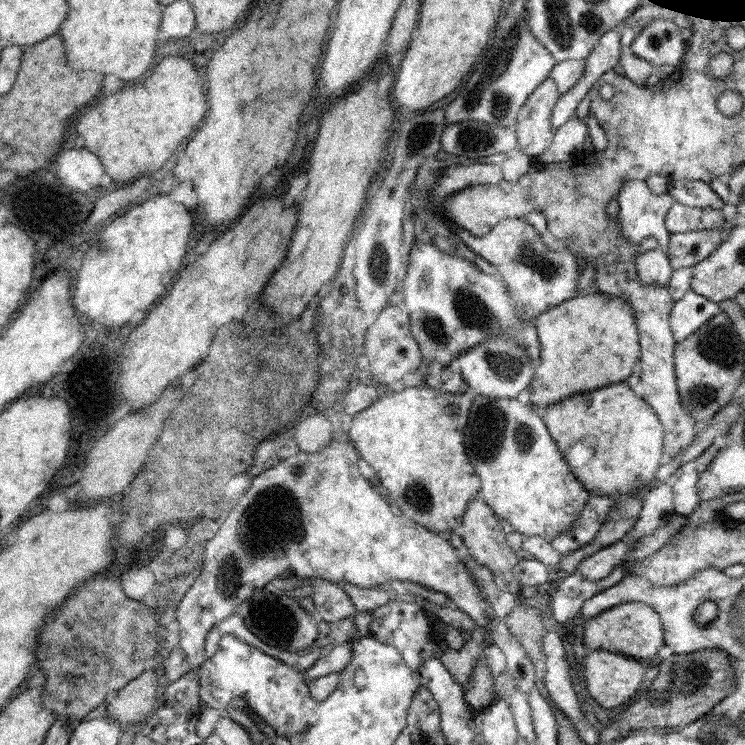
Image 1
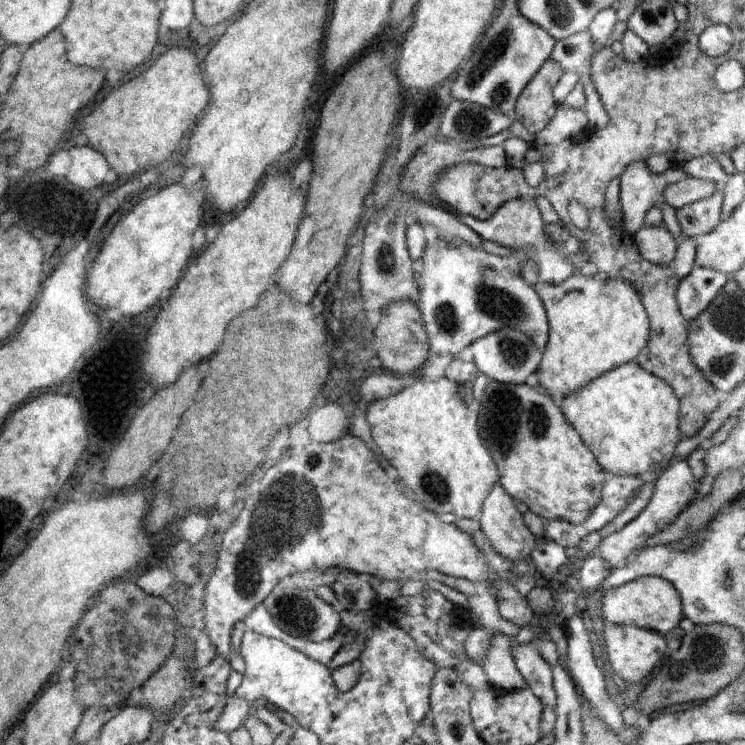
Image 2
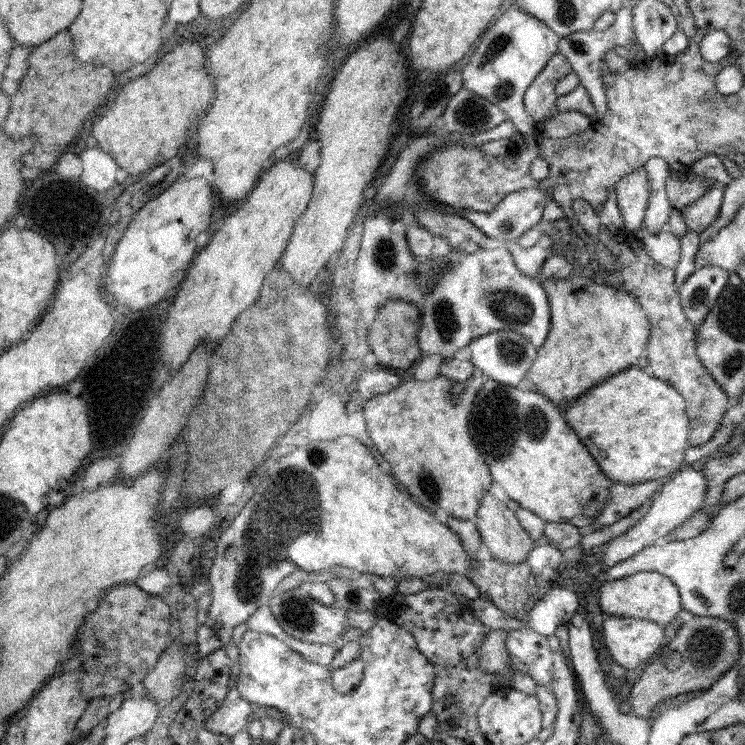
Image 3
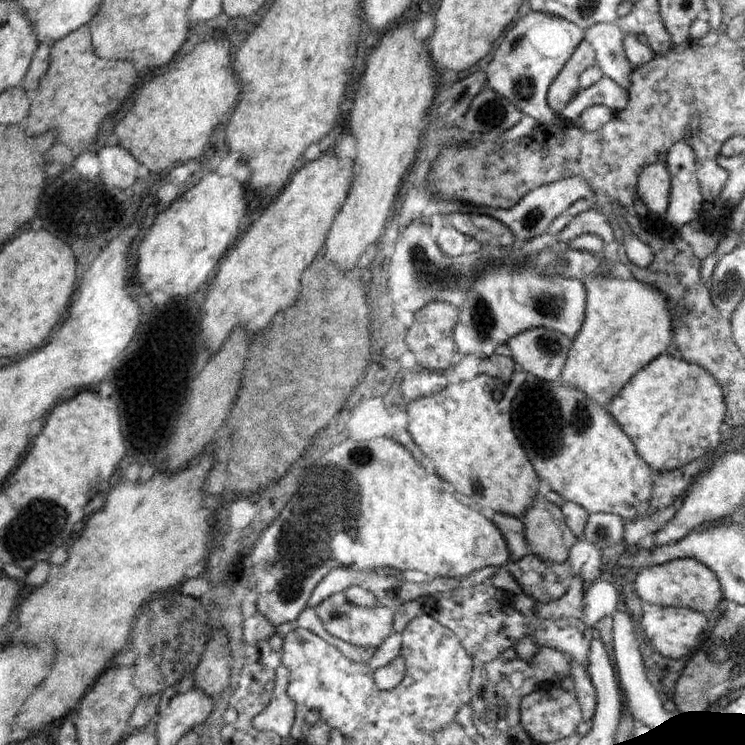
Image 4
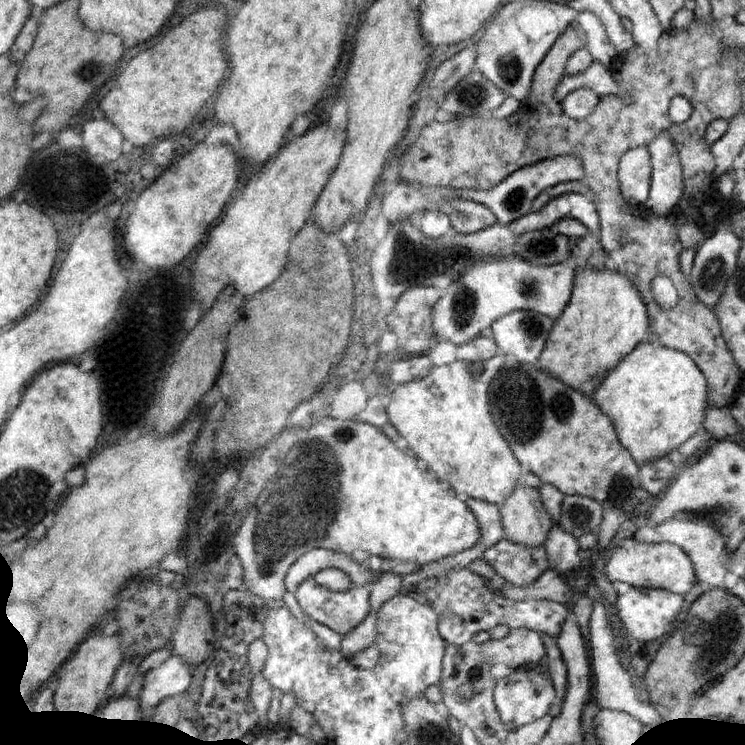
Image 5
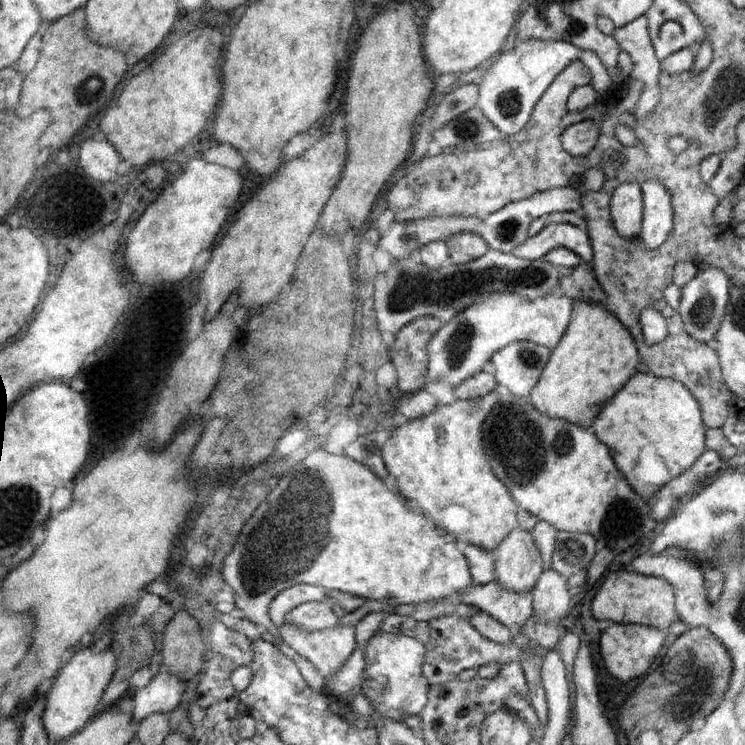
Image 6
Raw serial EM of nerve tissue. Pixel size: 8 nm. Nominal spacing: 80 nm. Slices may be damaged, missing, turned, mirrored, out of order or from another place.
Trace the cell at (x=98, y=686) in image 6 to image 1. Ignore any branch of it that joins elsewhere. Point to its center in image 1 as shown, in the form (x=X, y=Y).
(x=19, y=736)

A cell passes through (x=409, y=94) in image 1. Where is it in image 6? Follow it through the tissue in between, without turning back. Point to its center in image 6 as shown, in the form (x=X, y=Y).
(x=481, y=3)

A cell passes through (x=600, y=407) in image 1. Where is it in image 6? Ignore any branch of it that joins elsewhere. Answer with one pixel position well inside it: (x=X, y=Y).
(x=656, y=423)

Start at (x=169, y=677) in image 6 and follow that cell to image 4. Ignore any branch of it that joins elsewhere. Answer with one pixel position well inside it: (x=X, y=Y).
(x=188, y=711)

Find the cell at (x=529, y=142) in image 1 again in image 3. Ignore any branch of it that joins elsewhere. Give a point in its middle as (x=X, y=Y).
(x=542, y=99)

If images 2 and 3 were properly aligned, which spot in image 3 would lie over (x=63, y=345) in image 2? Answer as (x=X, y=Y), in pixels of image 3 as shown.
(x=72, y=347)

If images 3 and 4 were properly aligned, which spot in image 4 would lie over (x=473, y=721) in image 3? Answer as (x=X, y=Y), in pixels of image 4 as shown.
(x=513, y=714)

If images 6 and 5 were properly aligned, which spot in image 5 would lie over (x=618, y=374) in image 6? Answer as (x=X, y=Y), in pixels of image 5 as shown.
(x=625, y=346)

